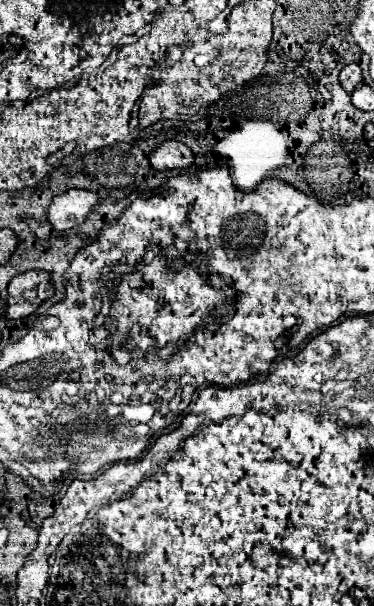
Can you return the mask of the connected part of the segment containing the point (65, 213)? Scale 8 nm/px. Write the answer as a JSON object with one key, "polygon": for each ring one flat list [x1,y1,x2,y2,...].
{"polygon":[[70,190,56,196,48,208,48,222,56,230,72,230,82,224,94,206,100,204,100,196,88,190]]}

